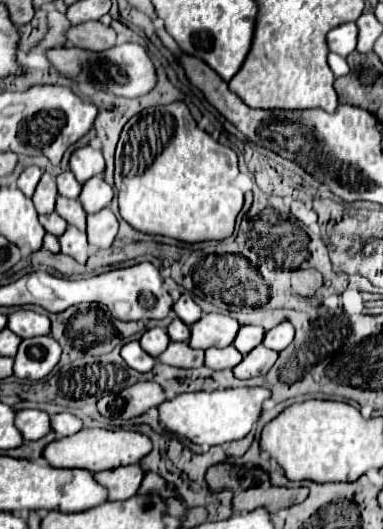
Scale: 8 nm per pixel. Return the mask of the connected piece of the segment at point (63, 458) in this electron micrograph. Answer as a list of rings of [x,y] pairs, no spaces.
[[[82,429],[76,435],[64,437],[60,441],[50,443],[44,449],[44,457],[52,467],[80,467],[88,471],[104,471],[110,467],[122,467],[122,465],[140,465],[142,457],[146,457],[152,451],[152,441],[148,435],[130,431],[130,429]]]

